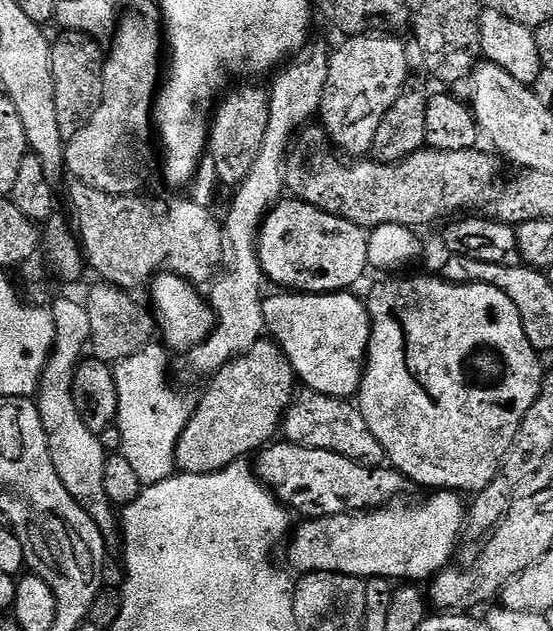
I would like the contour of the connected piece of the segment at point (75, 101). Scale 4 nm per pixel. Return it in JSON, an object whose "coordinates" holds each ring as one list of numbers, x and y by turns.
{"coordinates":[[86,33,60,34,58,41,52,42,51,75,55,75,55,112,59,115,61,136,68,139,77,134,95,115,95,107,103,99,103,67,107,56,102,42,94,41]]}

